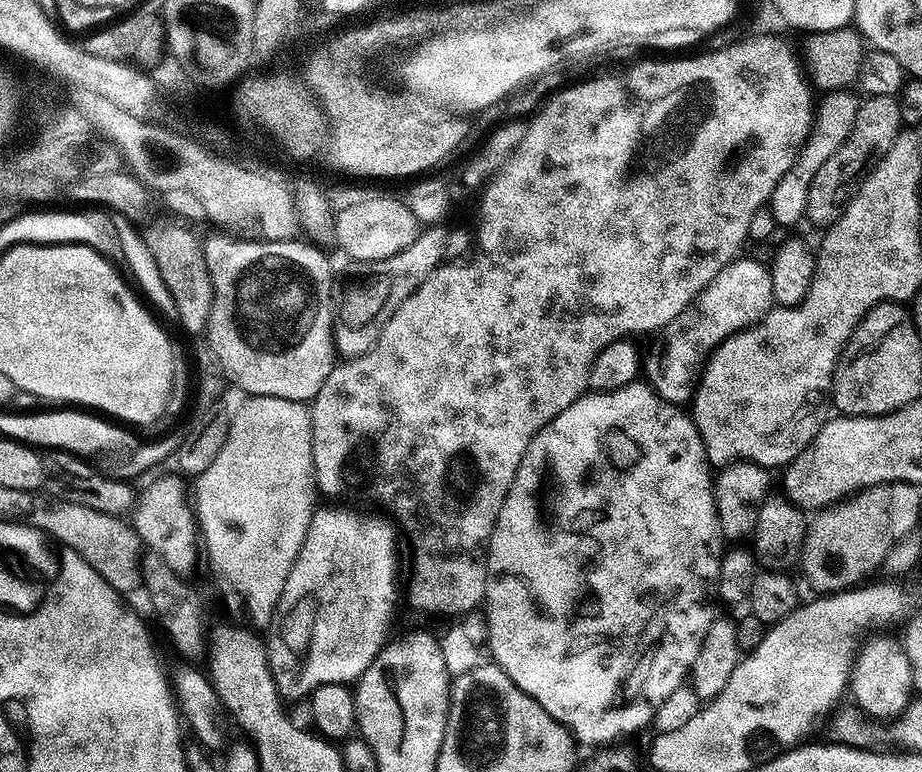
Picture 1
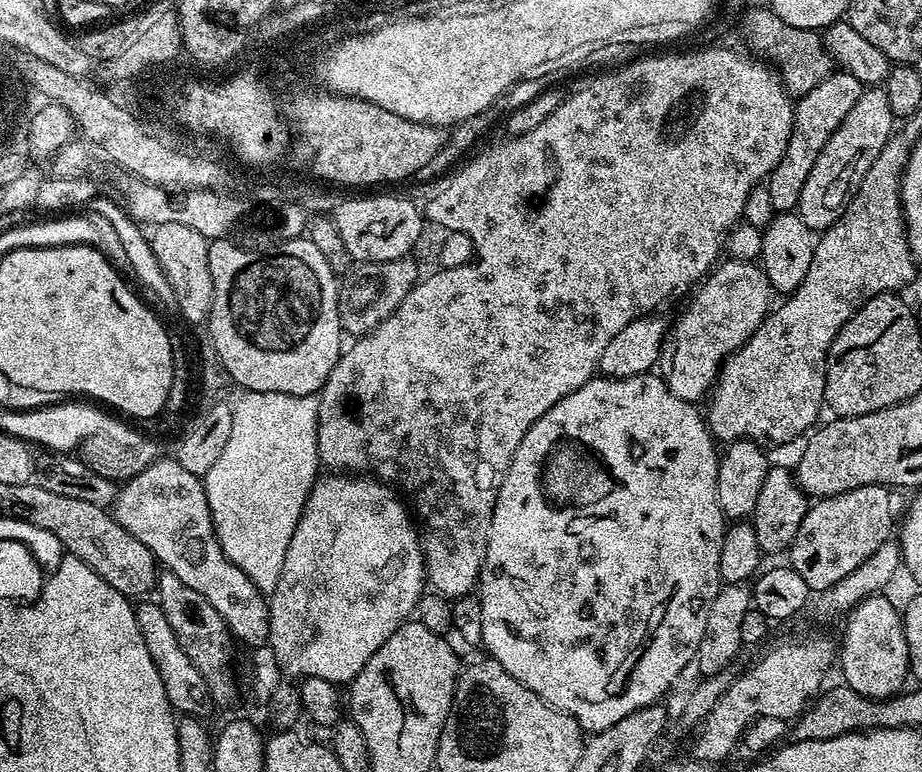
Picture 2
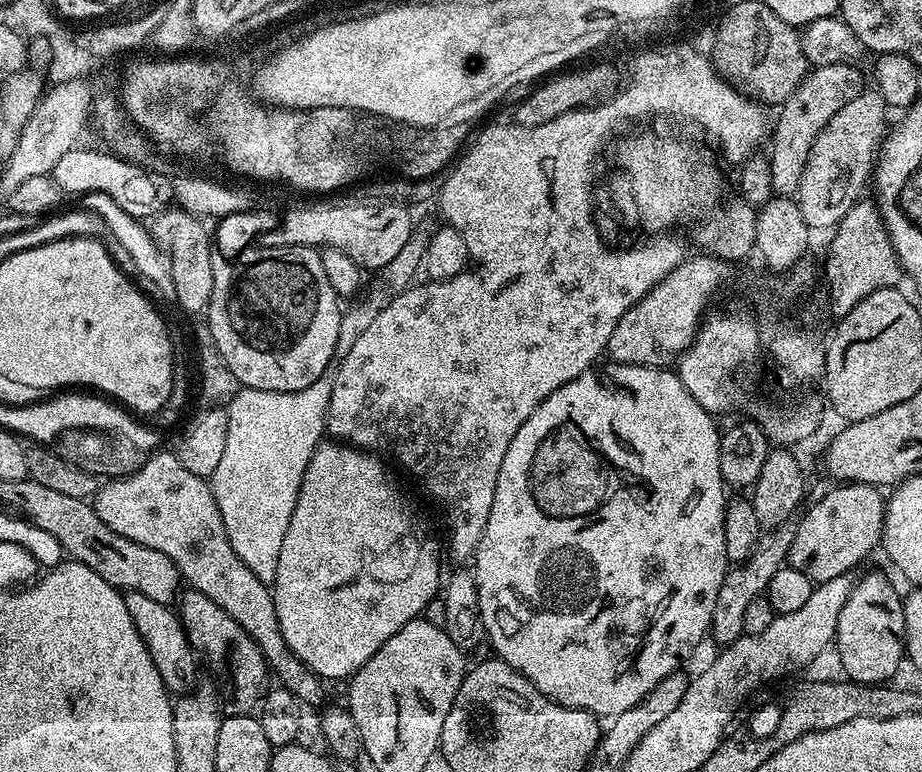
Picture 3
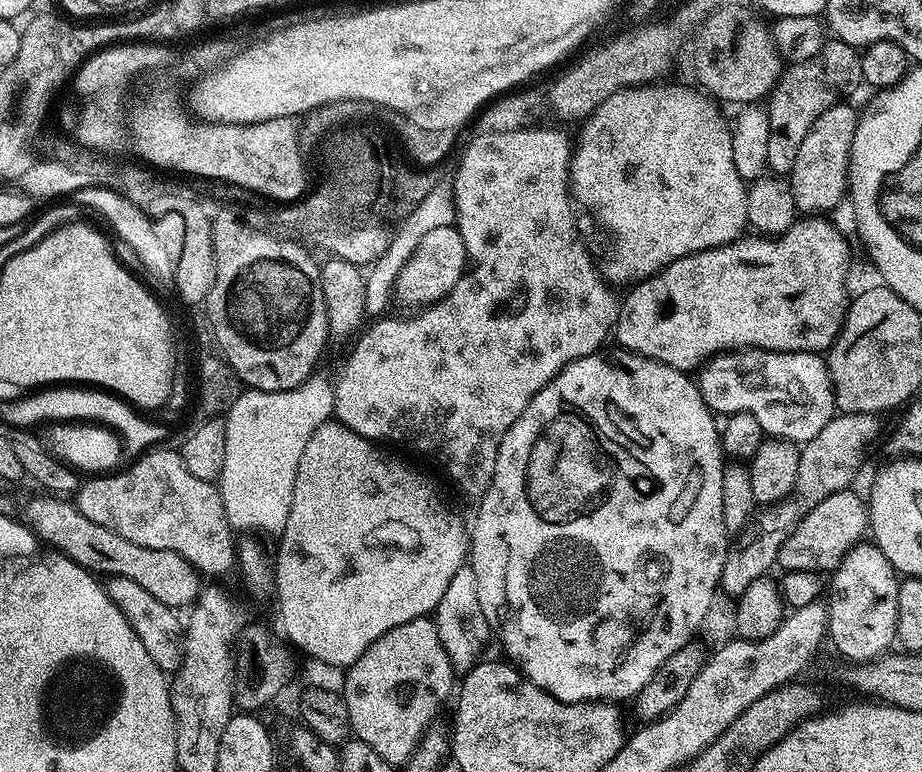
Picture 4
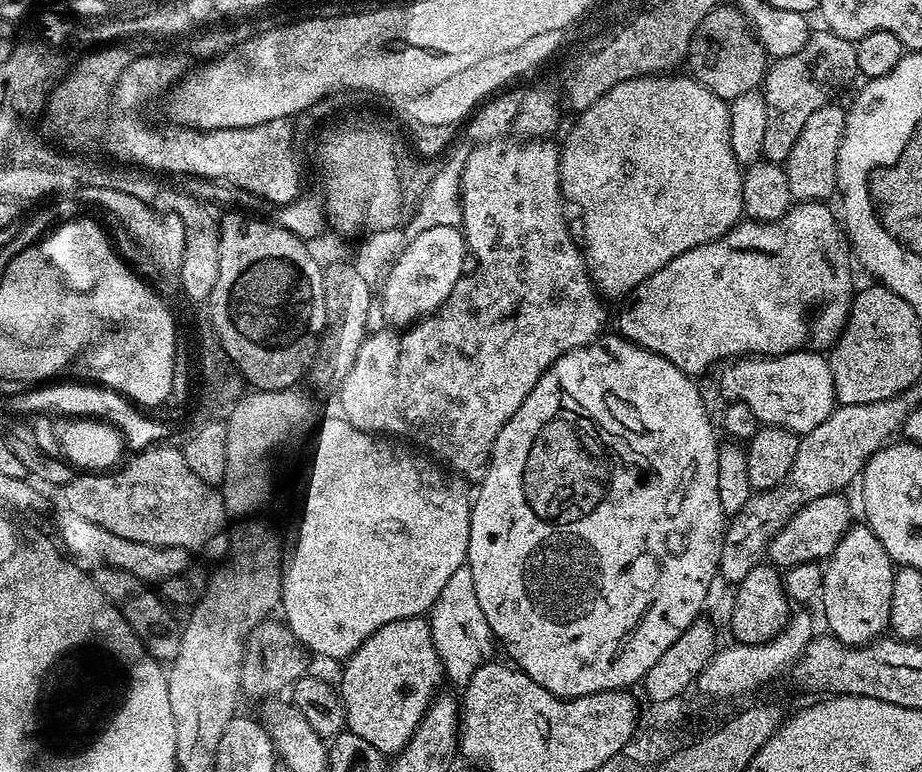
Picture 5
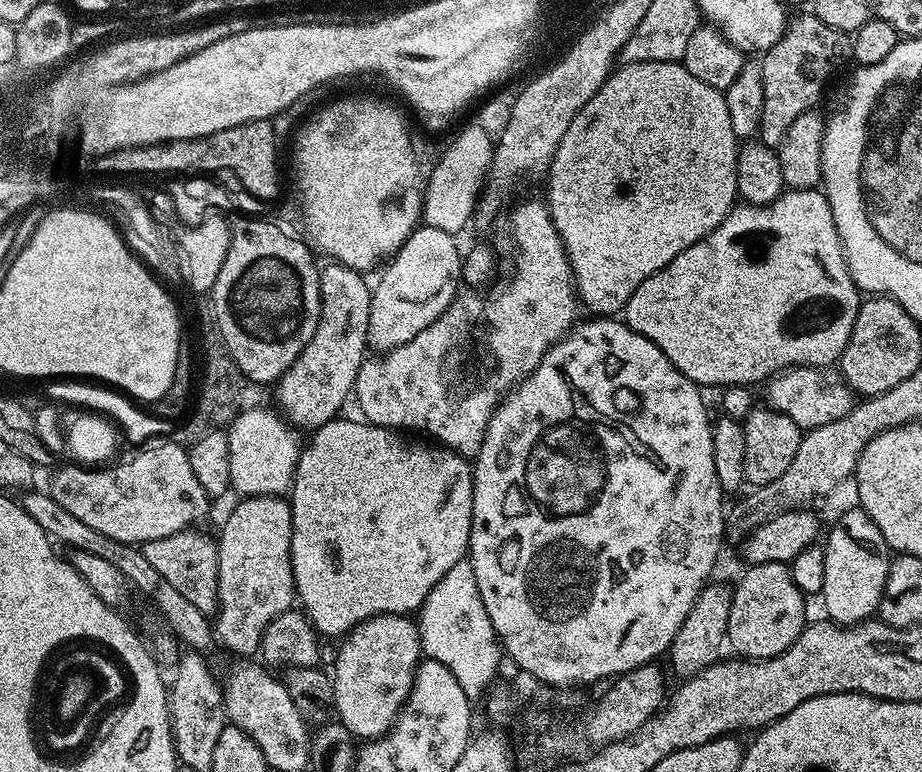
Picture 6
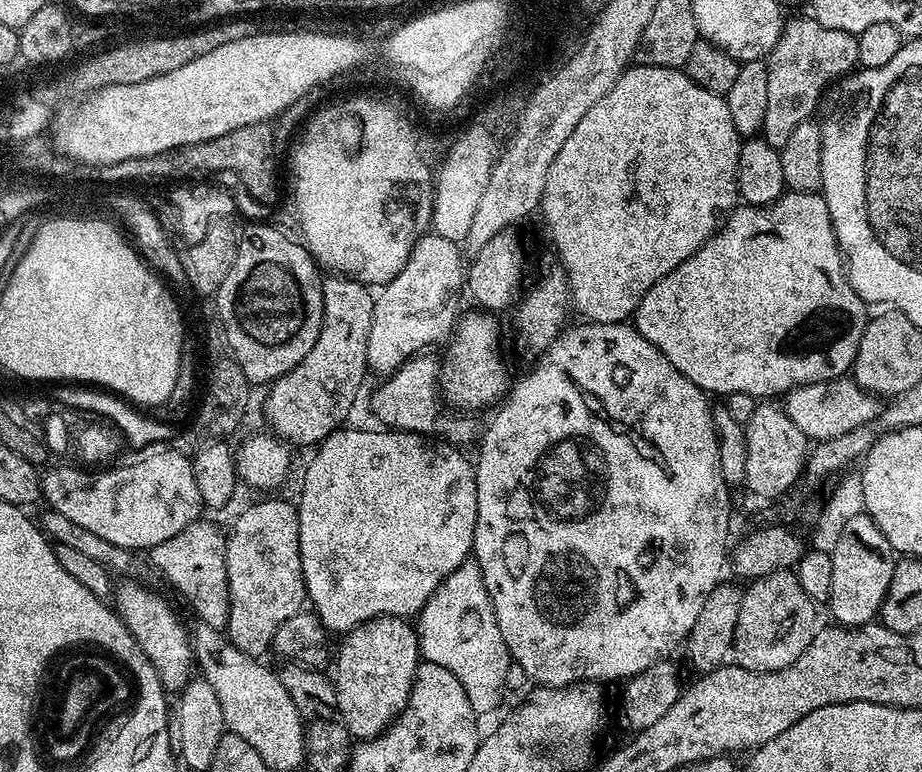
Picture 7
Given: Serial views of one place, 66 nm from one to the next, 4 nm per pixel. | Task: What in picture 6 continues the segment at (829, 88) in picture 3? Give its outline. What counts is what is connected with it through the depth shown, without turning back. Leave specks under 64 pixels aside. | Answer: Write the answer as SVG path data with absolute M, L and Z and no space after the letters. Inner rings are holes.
M814 14L800 16L789 23L784 36L771 48L763 53L762 90L762 122L758 133L759 143L768 148L779 149L780 143L786 138L790 126L802 114L813 111L817 107L820 95L828 84L828 79L839 70L850 56L850 40L845 33L836 28L826 26Z

